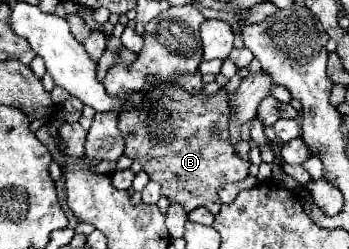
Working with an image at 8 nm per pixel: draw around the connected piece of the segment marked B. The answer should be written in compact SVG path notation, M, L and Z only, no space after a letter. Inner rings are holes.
M154 87L148 91L144 105L140 105L140 109L128 113L124 111L120 115L118 129L124 137L124 155L134 161L140 161L142 171L146 171L152 181L160 183L162 195L168 197L168 201L180 203L186 213L204 205L216 215L220 209L218 189L222 187L222 183L236 183L248 177L250 165L234 153L228 141L228 93L224 89L220 89L214 95L206 95L204 91L190 95L180 87ZM212 123L218 123L222 129L222 133L216 137L210 135Z

